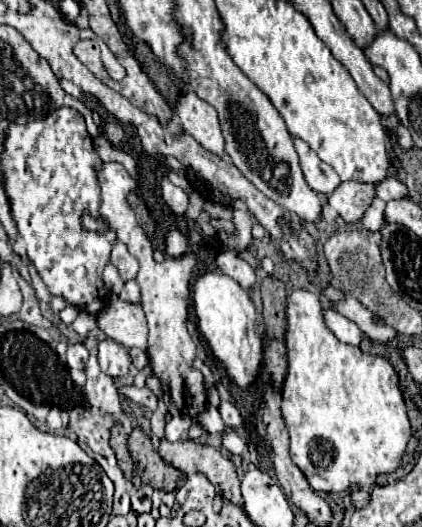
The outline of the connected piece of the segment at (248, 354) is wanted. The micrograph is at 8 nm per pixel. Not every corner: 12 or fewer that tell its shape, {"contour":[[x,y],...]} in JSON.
{"contour":[[231,276],[193,286],[197,328],[247,388],[261,370],[255,306]]}

